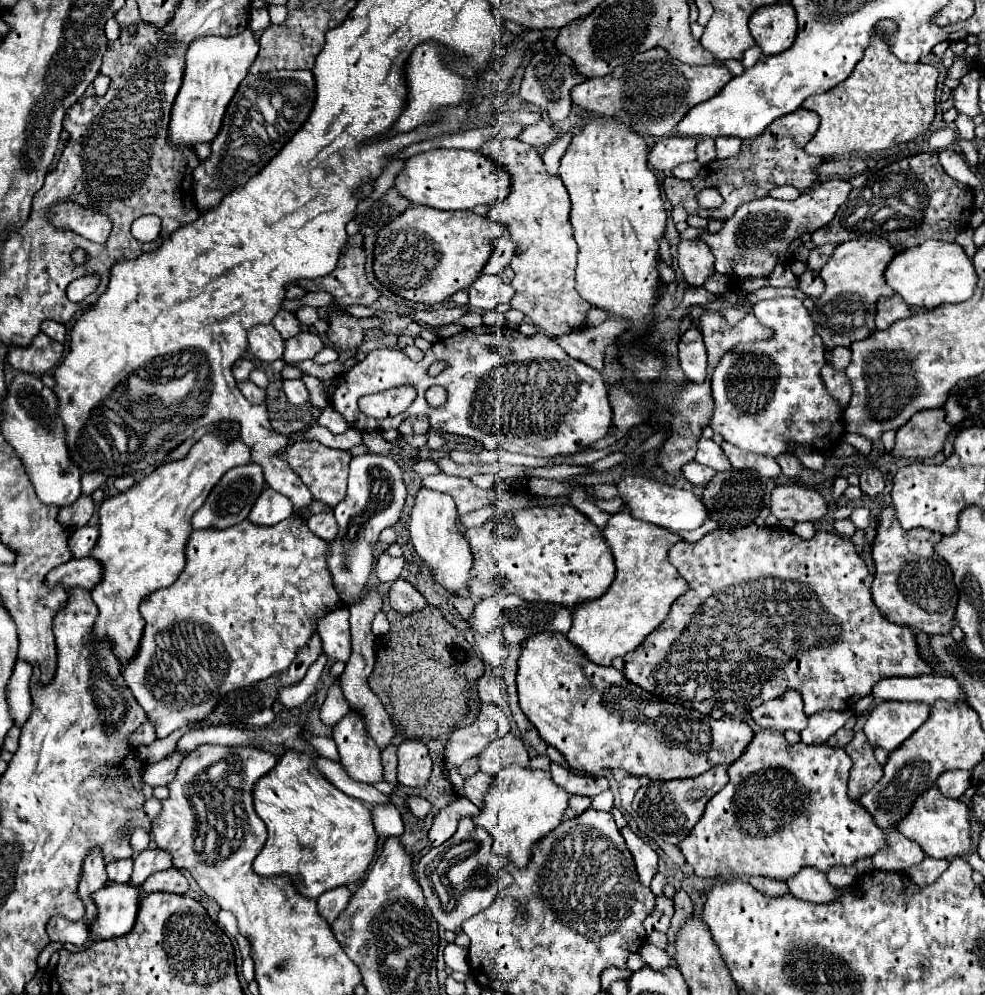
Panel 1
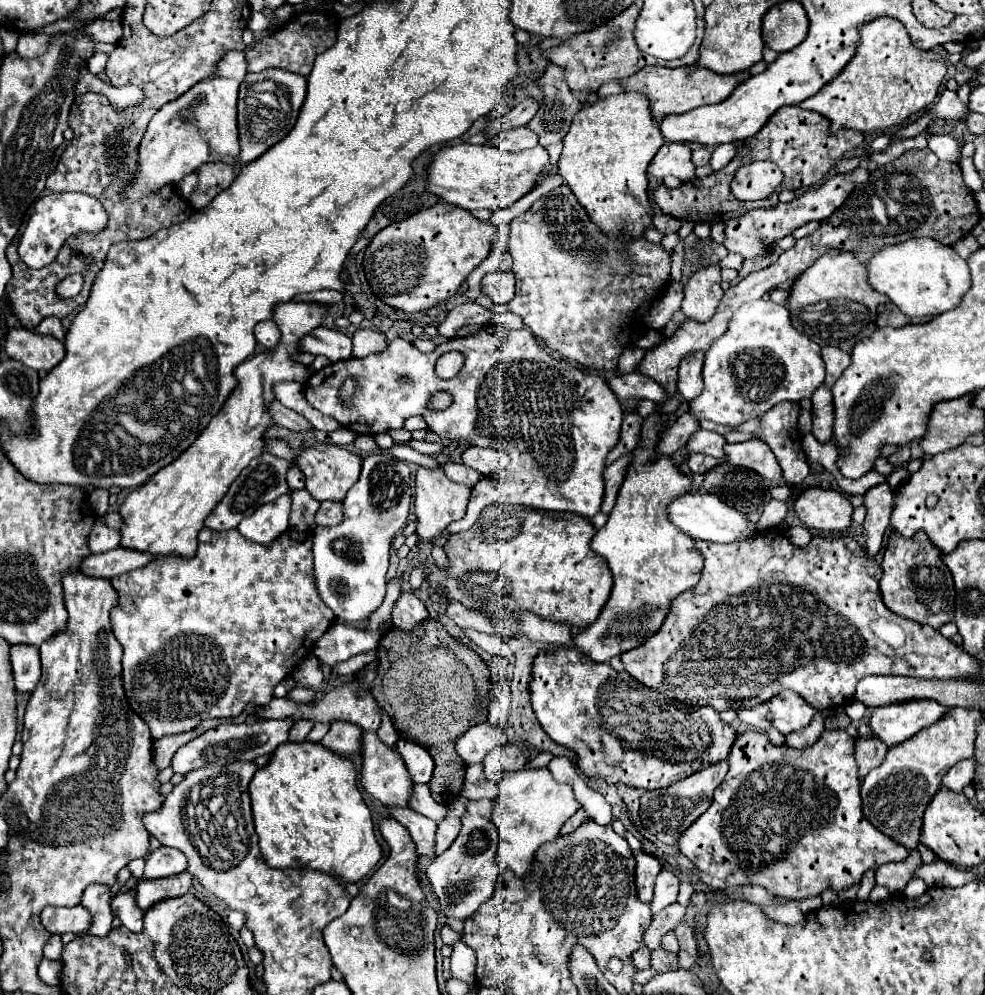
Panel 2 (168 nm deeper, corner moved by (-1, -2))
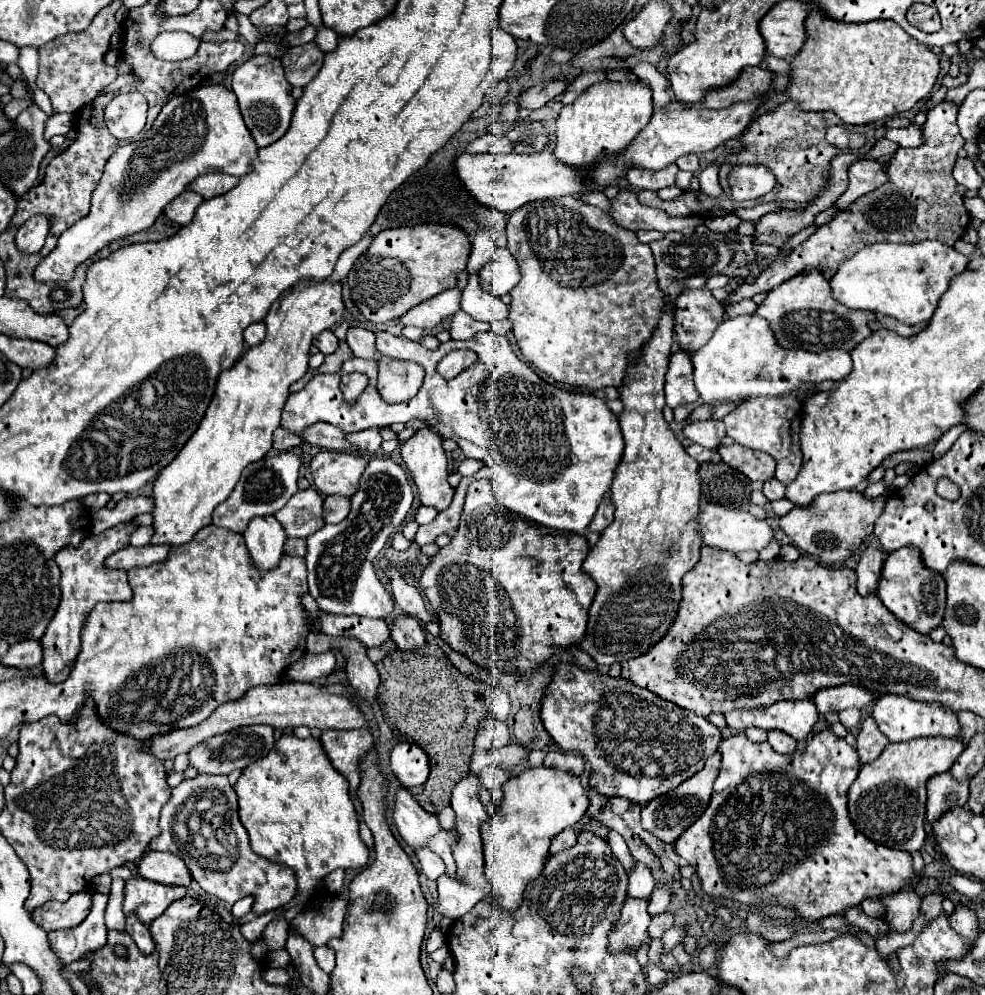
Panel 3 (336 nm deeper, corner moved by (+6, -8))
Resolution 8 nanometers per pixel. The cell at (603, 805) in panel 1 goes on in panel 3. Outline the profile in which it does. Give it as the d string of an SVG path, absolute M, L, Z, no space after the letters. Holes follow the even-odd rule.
M636 861L634 869L630 869L630 873L628 873L628 879L630 879L628 891L632 897L650 897L652 887L654 887L654 877L644 863Z

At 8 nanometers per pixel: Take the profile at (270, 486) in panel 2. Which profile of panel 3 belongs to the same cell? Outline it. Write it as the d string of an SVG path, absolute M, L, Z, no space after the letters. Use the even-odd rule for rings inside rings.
M282 451L282 453L276 453L272 457L264 457L252 465L248 465L242 471L242 477L236 483L230 497L214 509L212 523L216 527L226 527L230 531L244 533L244 529L252 517L274 515L298 491L298 485L296 485L298 469L300 469L300 457L290 451Z

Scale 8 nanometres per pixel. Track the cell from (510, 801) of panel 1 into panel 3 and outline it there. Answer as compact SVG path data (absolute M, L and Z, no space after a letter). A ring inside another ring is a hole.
M548 767L524 769L504 783L502 803L497 807L496 815L488 817L484 825L484 875L504 909L516 909L522 903L524 887L536 879L544 867L552 837L564 829L574 827L584 815L586 807L588 797L582 779L564 771Z

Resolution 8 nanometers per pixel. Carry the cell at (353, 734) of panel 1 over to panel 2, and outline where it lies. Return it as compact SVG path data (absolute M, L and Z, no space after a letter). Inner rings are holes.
M365 733L363 735L363 769L361 769L361 785L367 793L371 793L375 799L379 799L387 807L409 807L409 797L413 791L411 775L407 773L407 767L403 765L403 759L395 749L389 745L383 745L379 741L377 733Z

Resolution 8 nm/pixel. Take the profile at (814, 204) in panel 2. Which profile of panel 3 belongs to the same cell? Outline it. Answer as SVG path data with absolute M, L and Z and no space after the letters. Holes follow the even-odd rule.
M862 161L862 163L854 163L848 171L850 175L850 185L846 189L846 193L840 195L840 199L836 201L836 207L840 211L848 209L848 205L852 201L856 201L858 197L874 191L876 187L880 187L882 183L886 183L886 175L884 175L884 165L878 161Z

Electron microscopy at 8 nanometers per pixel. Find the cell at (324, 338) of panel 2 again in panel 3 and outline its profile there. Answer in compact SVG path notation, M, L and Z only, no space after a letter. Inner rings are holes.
M322 331L322 333L312 341L312 345L314 345L318 351L322 351L324 355L330 355L330 353L334 353L334 351L338 349L338 337L336 337L332 331Z

